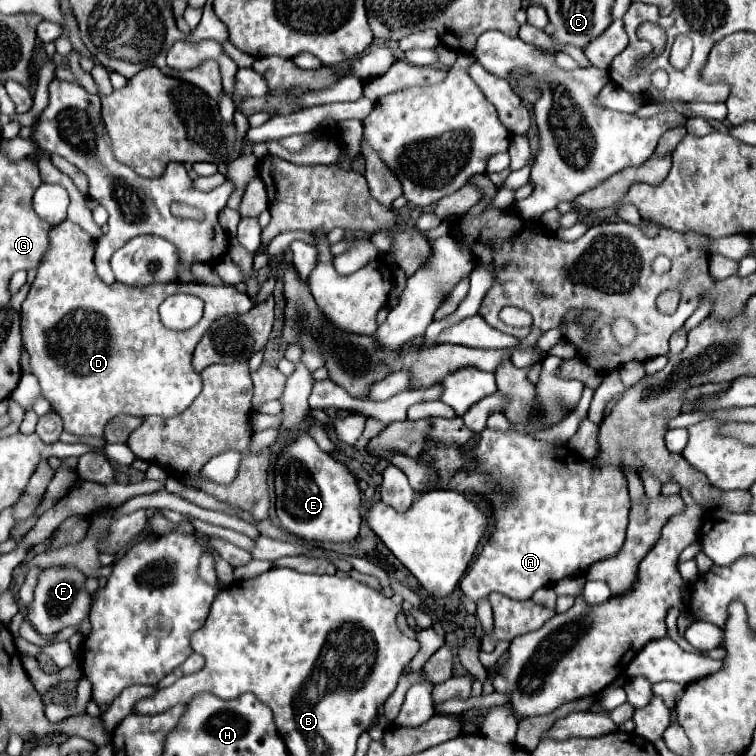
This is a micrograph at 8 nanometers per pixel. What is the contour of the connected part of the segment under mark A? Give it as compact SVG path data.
M552 355L542 361L540 383L536 385L542 415L530 425L514 425L514 431L508 433L486 427L478 447L466 451L466 457L476 465L466 465L446 485L460 493L484 497L494 509L496 531L460 581L460 589L474 603L494 591L526 601L540 587L552 587L568 575L582 575L596 561L616 557L624 545L630 497L622 471L618 467L594 467L562 447L528 435L562 421L568 411L564 407L580 401L584 385L556 377L560 363L562 359Z

